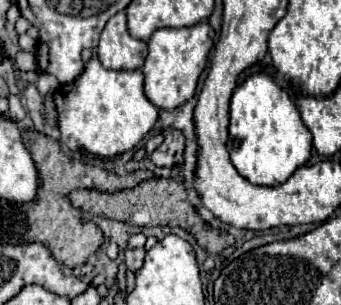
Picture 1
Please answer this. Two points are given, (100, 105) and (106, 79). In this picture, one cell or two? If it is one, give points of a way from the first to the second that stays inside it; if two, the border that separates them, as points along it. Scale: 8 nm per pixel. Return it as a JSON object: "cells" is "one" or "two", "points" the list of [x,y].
{"cells":"one","points":[[93,97]]}

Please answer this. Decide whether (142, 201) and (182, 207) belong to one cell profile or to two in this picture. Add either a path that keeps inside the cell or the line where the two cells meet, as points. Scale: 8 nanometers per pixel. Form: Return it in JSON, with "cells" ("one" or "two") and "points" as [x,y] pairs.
{"cells":"one","points":[[161,198]]}

